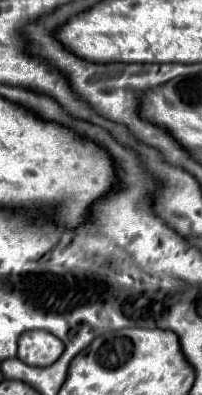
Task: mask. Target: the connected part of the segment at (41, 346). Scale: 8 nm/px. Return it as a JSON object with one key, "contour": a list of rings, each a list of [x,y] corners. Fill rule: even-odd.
{"contour":[[[27,331],[19,337],[19,353],[17,357],[23,363],[35,365],[35,367],[45,367],[53,365],[61,353],[63,353],[63,343],[49,331]]]}

